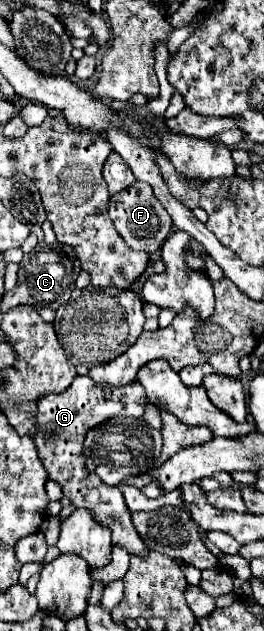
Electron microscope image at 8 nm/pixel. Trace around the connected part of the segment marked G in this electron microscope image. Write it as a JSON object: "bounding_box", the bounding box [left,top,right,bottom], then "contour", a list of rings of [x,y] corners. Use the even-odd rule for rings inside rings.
{"bounding_box":[31,376,149,556],"contour":[[[77,376],[65,392],[47,394],[47,396],[43,396],[43,400],[39,400],[37,430],[35,430],[35,436],[31,436],[35,440],[39,460],[43,462],[49,478],[61,484],[63,494],[75,506],[83,506],[87,512],[93,514],[93,518],[99,524],[111,528],[113,544],[127,548],[127,552],[135,554],[135,556],[147,556],[149,550],[145,548],[141,536],[137,534],[137,530],[131,522],[131,510],[127,508],[125,498],[123,498],[119,488],[103,484],[103,480],[99,480],[95,474],[85,470],[81,448],[83,448],[83,436],[87,434],[87,430],[95,428],[97,424],[101,424],[109,418],[115,418],[115,416],[141,418],[145,412],[143,398],[145,398],[143,386],[139,382],[129,384],[129,386],[121,386],[121,388],[101,390],[91,382],[89,376]]]}

